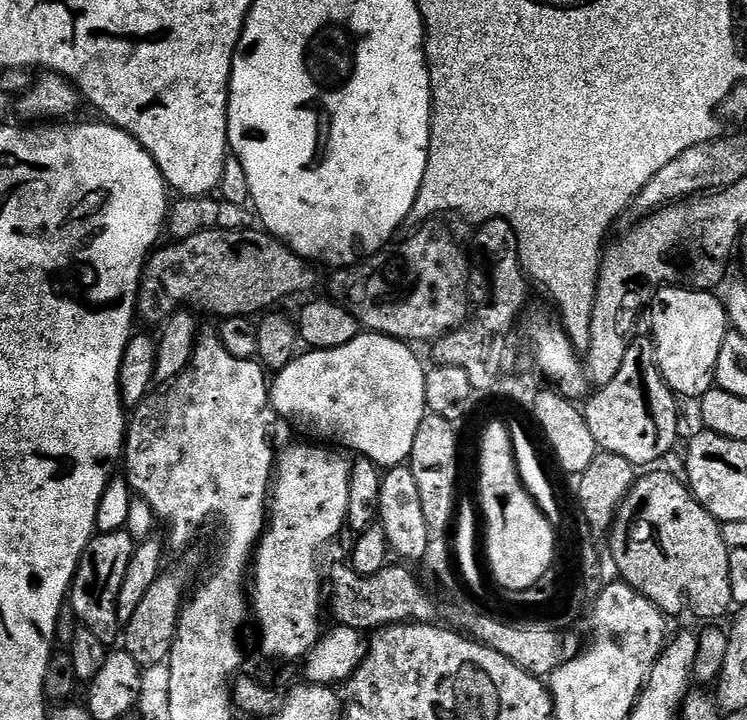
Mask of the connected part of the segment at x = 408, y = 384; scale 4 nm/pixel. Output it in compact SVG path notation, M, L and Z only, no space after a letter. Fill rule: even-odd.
M408 346L360 347L301 351L282 371L275 373L270 384L272 408L281 421L289 420L292 424L304 423L310 431L321 436L317 436L321 441L331 442L349 453L373 460L381 470L398 468L411 457L414 450L414 434L418 434L418 426L426 415L426 368L425 365L420 365L419 358L408 349L411 348Z

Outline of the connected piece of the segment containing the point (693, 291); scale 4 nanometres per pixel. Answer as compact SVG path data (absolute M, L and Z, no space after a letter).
M691 286L676 287L661 287L651 297L650 336L655 343L658 366L668 389L677 397L689 396L692 402L696 402L715 385L718 353L722 351L730 323L725 302L719 295Z

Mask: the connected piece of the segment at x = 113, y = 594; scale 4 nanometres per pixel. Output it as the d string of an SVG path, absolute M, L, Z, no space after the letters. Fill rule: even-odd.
M125 530L101 532L93 536L78 562L78 570L72 579L70 603L77 621L86 630L90 630L90 634L102 638L102 642L109 646L115 645L115 640L116 643L118 640L121 622L116 613L116 603L136 545L137 541Z

